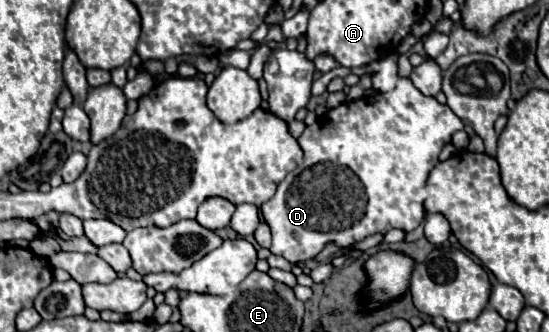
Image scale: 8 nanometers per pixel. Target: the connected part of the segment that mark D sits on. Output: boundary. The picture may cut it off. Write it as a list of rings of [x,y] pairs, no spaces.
[[[408,78],[390,92],[376,92],[356,102],[344,102],[328,110],[312,126],[306,126],[298,144],[304,150],[304,162],[292,170],[278,186],[276,194],[264,202],[264,222],[272,230],[270,252],[286,258],[292,264],[314,258],[328,242],[338,248],[352,248],[356,242],[372,234],[386,234],[394,230],[394,210],[418,202],[418,226],[422,224],[426,200],[426,176],[438,162],[442,148],[450,142],[456,130],[462,130],[462,120],[448,108],[438,104],[436,98],[424,96]]]

